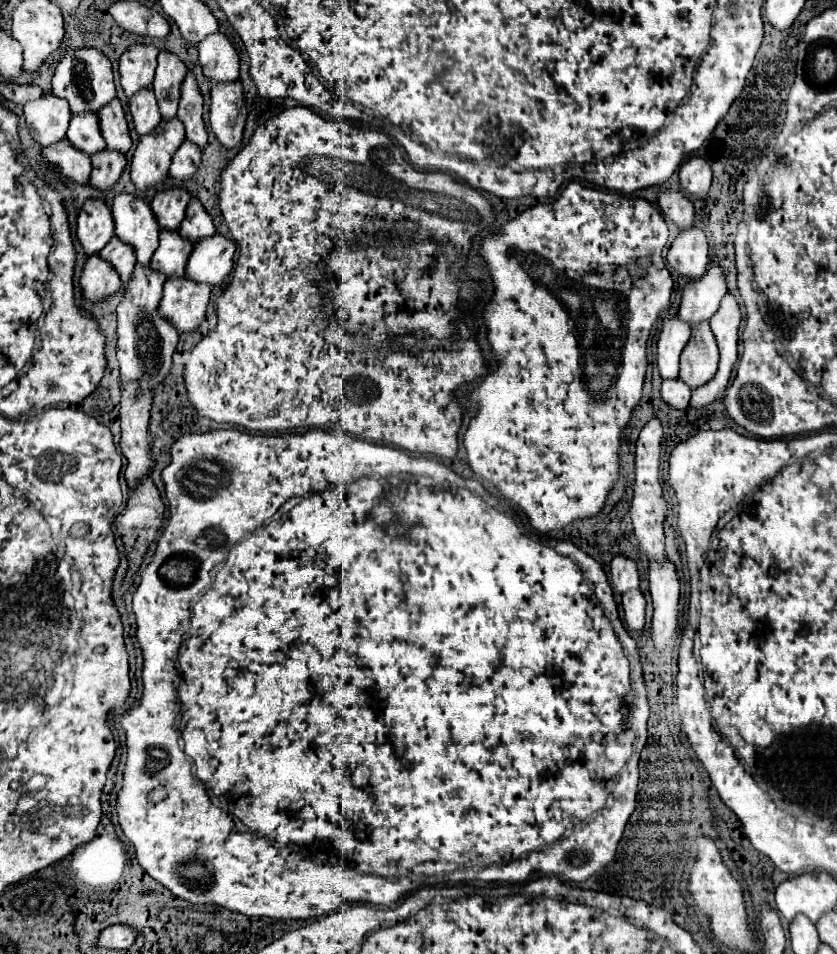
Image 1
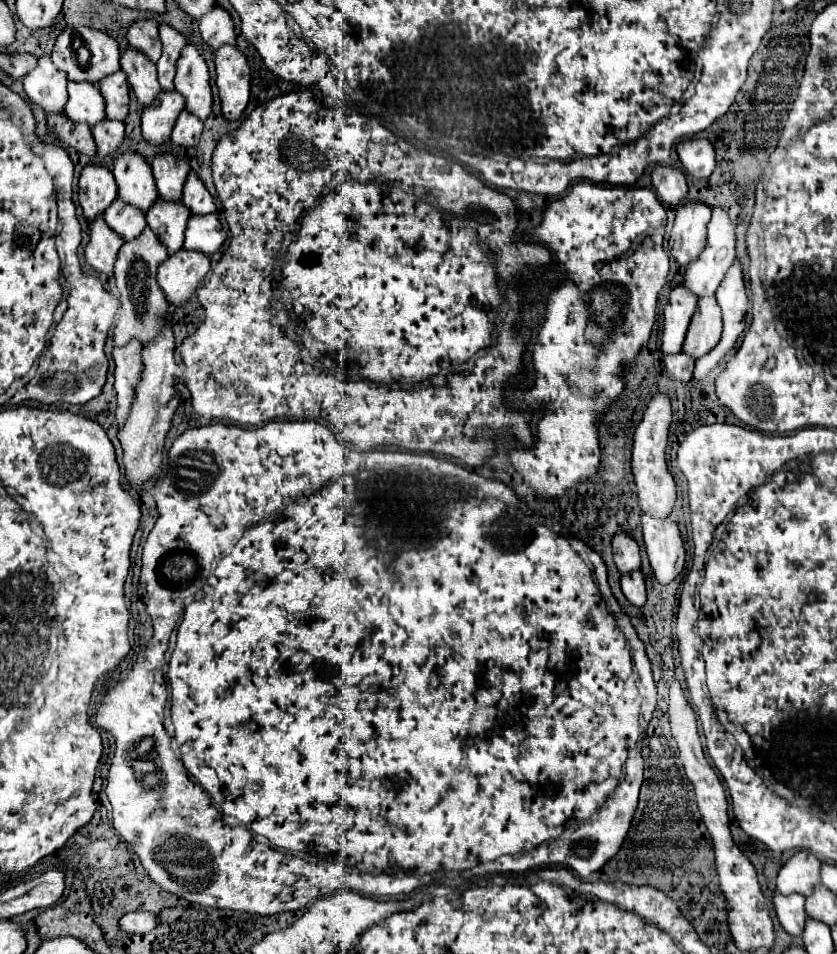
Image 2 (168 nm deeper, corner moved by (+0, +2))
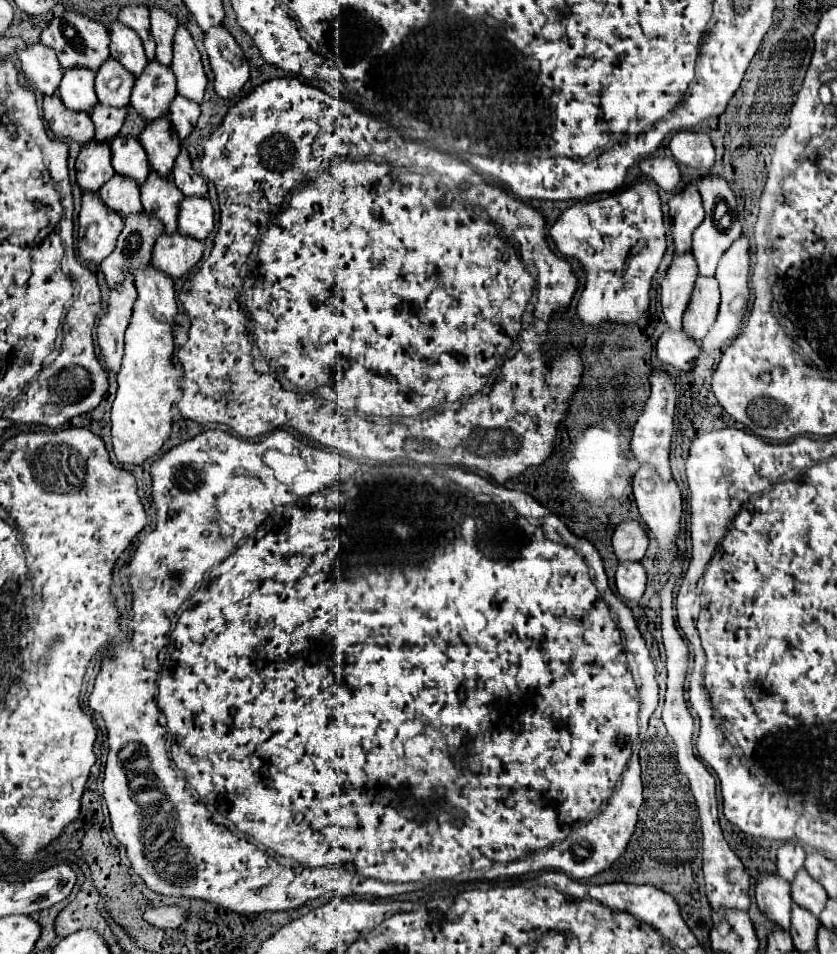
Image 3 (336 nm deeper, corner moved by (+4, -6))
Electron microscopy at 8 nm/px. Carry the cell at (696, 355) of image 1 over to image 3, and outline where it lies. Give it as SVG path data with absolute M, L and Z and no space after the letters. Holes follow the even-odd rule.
M698 278L688 310L684 312L684 332L700 342L712 328L720 304L716 278Z

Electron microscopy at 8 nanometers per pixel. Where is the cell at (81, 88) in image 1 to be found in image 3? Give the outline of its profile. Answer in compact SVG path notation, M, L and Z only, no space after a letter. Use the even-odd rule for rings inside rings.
M66 12L62 18L54 18L50 22L50 26L44 28L44 32L42 32L42 44L56 52L62 70L84 66L84 68L96 72L110 56L108 30L100 22L94 22L94 20L80 16L80 14L74 14L74 12Z

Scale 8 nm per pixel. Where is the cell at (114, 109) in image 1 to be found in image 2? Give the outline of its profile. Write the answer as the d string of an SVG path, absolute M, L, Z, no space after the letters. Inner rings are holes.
M122 70L102 78L98 88L106 102L106 116L108 118L122 118L128 116L128 102L130 102L130 86L126 82L126 74Z

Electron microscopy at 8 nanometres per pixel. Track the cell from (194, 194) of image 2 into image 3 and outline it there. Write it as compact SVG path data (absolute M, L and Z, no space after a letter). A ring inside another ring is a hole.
M184 148L180 152L180 156L176 158L176 166L172 170L172 178L174 178L176 188L180 188L184 196L198 196L198 198L206 198L208 196L206 180L192 170L188 152Z

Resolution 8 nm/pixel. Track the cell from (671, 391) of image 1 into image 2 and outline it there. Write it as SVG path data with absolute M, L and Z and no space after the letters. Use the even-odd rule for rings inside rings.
M684 352L664 354L664 366L666 366L670 378L682 380L682 382L692 380L692 372L694 372L694 360L692 360L692 356L688 356Z

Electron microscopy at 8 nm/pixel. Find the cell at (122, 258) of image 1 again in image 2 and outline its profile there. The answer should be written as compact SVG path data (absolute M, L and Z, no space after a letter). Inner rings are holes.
M116 198L106 210L104 210L104 220L108 226L112 226L112 230L116 230L124 240L126 238L136 238L136 234L140 234L140 230L144 230L146 226L146 218L142 214L142 210L138 210L132 204L122 202L120 198Z

